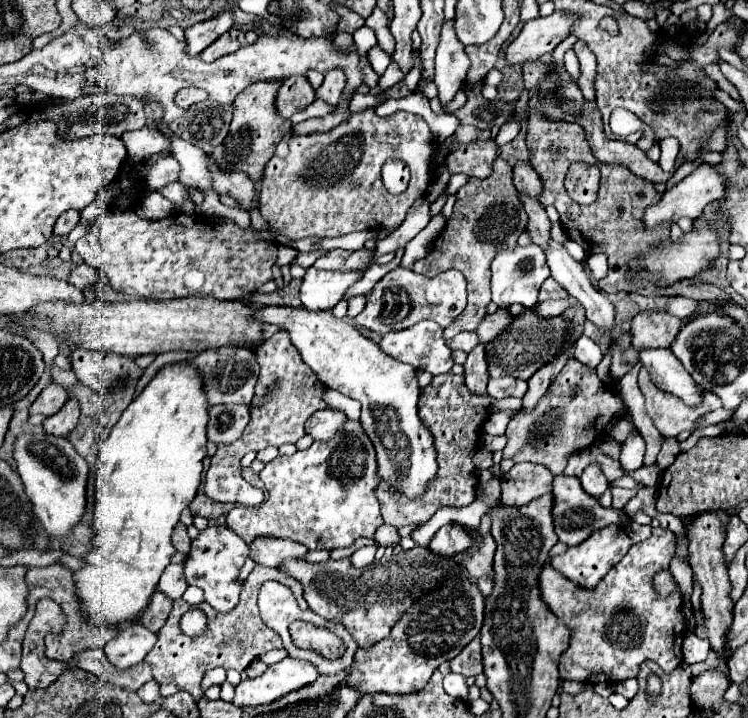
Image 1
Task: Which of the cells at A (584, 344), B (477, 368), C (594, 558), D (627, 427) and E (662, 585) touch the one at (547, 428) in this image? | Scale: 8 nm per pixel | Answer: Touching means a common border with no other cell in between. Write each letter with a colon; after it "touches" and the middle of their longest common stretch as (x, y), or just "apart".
A: touches (583, 362)
B: apart
C: apart
D: touches (613, 422)
E: apart

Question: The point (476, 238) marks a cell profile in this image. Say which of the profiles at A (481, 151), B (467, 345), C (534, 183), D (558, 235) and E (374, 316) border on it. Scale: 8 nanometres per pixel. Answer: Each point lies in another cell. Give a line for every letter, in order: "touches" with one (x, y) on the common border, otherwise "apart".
A: touches (489, 174)
B: touches (460, 332)
C: touches (514, 183)
D: apart
E: touches (443, 272)

